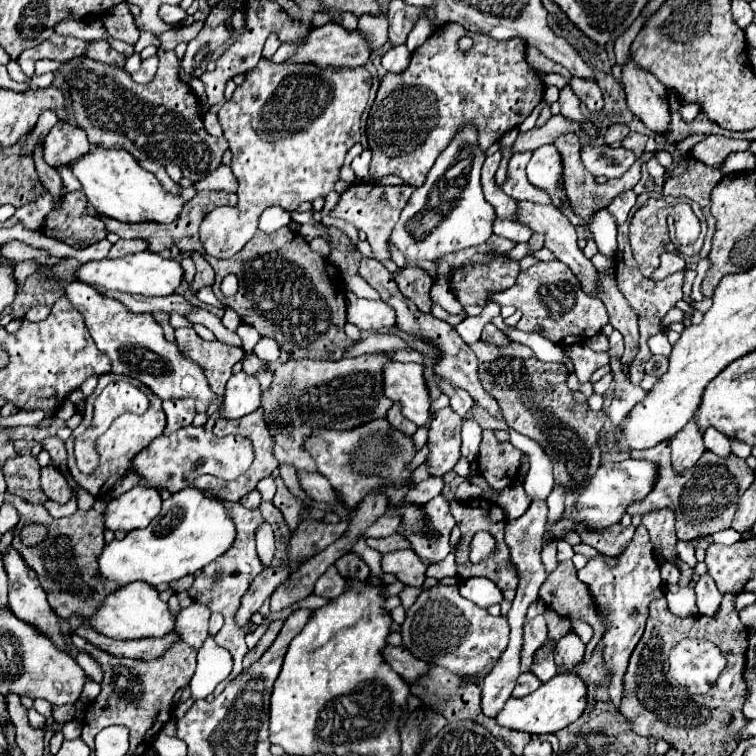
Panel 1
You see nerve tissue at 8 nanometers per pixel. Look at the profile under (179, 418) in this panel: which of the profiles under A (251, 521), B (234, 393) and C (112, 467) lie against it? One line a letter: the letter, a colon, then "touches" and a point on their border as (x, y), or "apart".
A: apart
B: apart
C: touches (165, 416)

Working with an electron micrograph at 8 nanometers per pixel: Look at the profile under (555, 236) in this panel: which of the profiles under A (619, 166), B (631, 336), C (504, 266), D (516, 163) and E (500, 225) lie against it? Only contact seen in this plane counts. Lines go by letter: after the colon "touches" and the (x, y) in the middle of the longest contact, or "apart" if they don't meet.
A: apart
B: touches (598, 284)
C: apart
D: touches (535, 203)
E: touches (526, 224)

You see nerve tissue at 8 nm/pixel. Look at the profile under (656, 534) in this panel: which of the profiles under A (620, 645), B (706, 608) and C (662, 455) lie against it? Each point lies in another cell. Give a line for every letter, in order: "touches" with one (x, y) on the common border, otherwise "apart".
A: touches (648, 535)
B: apart
C: touches (671, 511)

